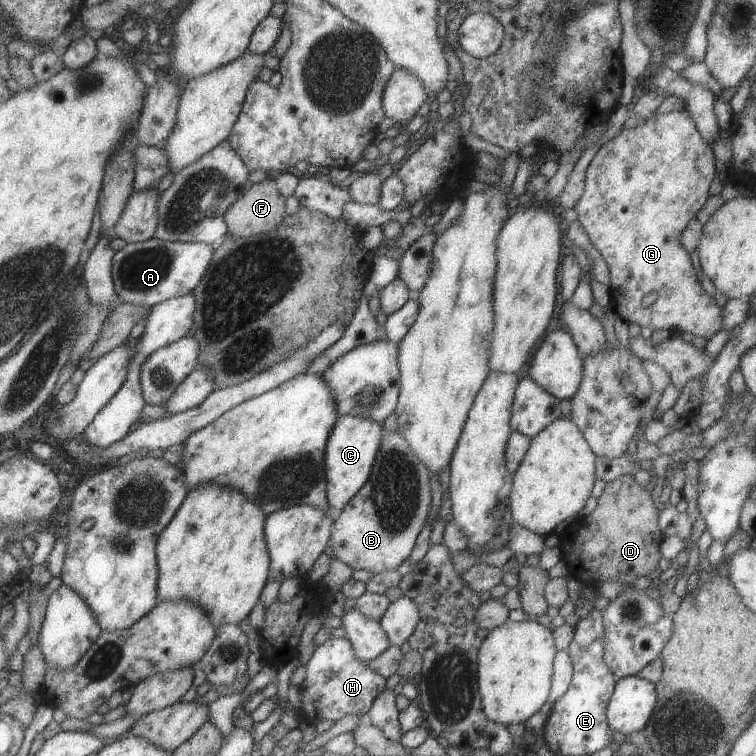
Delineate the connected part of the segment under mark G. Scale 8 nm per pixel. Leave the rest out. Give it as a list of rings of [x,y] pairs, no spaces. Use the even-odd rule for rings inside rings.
[[[683,109],[674,112],[667,112],[661,116],[642,118],[639,120],[635,128],[621,128],[609,142],[601,144],[599,150],[593,158],[589,165],[587,166],[587,171],[585,172],[585,178],[583,184],[583,192],[579,197],[579,200],[575,202],[573,208],[577,212],[576,221],[581,224],[581,228],[585,234],[587,234],[589,242],[595,246],[595,249],[601,254],[601,258],[606,263],[607,269],[609,270],[610,282],[608,285],[609,292],[609,303],[610,310],[615,312],[620,319],[625,323],[636,323],[639,327],[648,327],[650,330],[663,329],[670,333],[675,331],[688,332],[693,336],[705,338],[707,340],[711,339],[717,332],[723,329],[723,318],[721,318],[721,308],[717,306],[714,302],[712,295],[707,294],[703,291],[700,286],[700,282],[697,280],[695,273],[693,271],[693,266],[690,262],[690,256],[685,252],[685,248],[679,243],[679,238],[681,238],[681,232],[683,232],[687,223],[695,218],[697,212],[703,206],[705,201],[709,198],[709,187],[714,178],[715,174],[715,160],[713,156],[713,151],[711,146],[703,140],[703,136],[697,132],[697,128],[691,119],[691,116]],[[650,292],[655,292],[657,298],[653,304],[646,307],[641,307],[640,303],[646,294]]]

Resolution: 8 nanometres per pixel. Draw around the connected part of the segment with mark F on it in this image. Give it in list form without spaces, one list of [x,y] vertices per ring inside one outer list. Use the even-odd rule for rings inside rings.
[[[273,175],[258,184],[251,184],[224,214],[228,233],[233,238],[247,238],[277,228],[284,218],[284,203]]]

